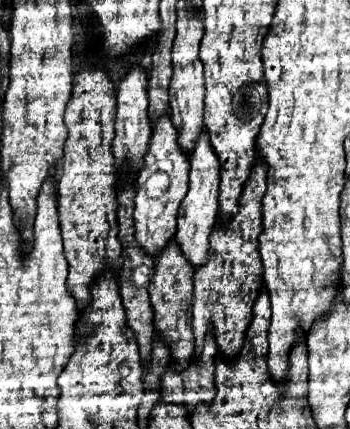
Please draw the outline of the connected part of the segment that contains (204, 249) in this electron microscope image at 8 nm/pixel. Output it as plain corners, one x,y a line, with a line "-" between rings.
207,132
201,134
201,138
195,144
191,162
191,178
189,178
189,192
179,208
179,220
177,220
177,244
185,258
189,258
189,264
197,270
207,260
209,252
209,232
213,232
213,224
217,224
217,210
219,210
219,160
209,144

